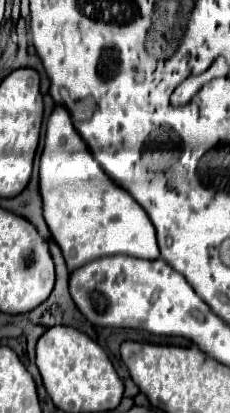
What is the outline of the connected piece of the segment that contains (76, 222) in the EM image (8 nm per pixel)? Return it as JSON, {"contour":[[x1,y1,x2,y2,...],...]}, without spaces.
{"contour":[[57,105,47,121,45,149,39,169,39,189,43,195,45,221,55,243,63,251,69,271,117,253,141,259,159,257,155,227,151,225,147,213,95,163,87,143,73,127,71,115,63,105]]}

